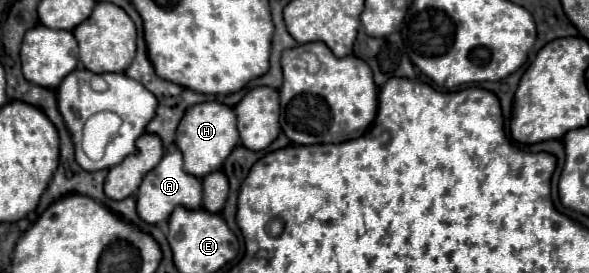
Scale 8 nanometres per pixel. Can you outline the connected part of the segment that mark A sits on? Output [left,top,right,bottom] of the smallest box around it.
[135,151,202,225]

